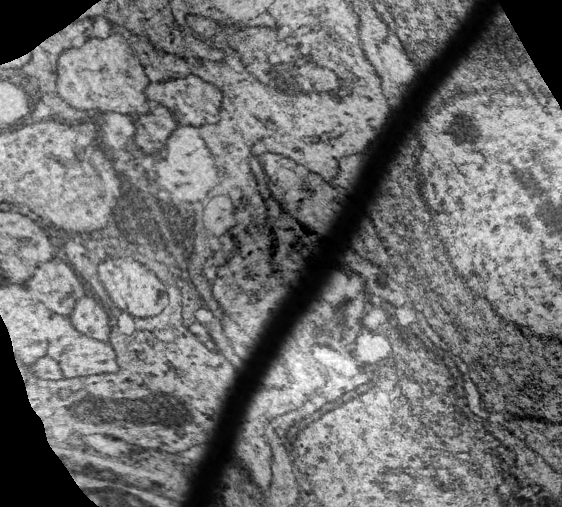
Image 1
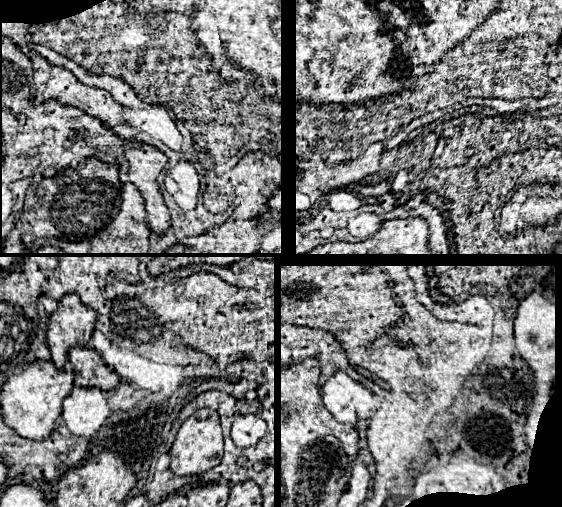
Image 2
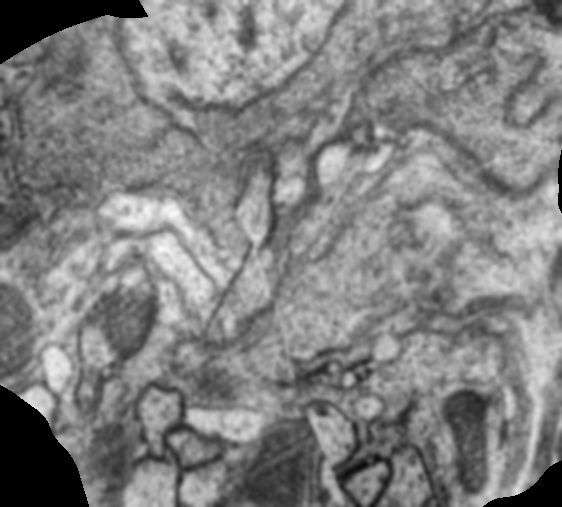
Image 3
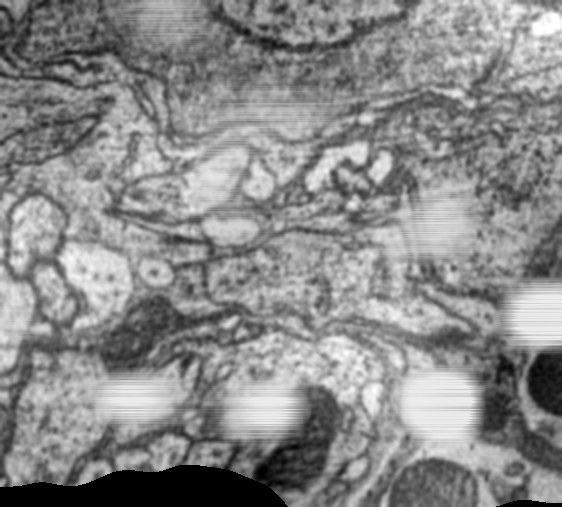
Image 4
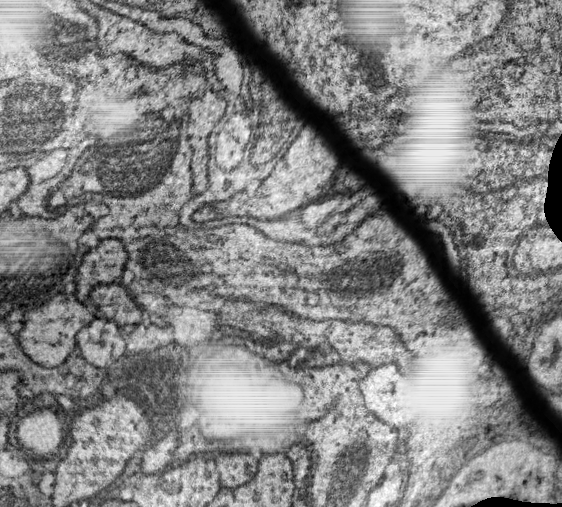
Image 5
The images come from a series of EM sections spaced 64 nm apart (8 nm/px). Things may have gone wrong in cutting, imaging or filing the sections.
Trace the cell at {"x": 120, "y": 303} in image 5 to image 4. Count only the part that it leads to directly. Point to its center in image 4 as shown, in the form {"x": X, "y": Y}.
{"x": 57, "y": 301}

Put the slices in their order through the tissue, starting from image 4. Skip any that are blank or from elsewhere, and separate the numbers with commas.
4, 1, 3, 2, 5

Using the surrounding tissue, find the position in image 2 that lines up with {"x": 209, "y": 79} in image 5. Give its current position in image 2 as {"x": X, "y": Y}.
{"x": 145, "y": 133}

